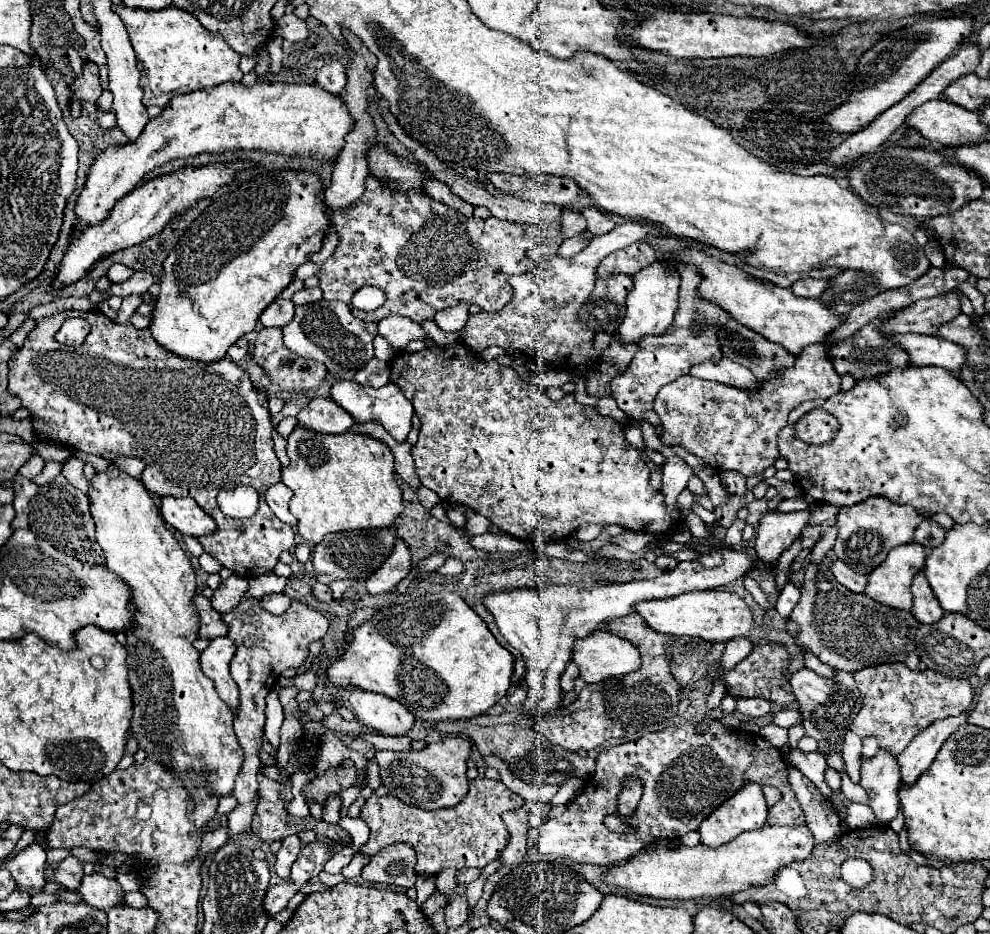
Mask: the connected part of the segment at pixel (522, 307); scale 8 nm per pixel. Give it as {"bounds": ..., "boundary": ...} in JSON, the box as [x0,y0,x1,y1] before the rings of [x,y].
{"bounds":[461,221,657,369],"boundary":[[[627,221],[623,225],[617,225],[613,231],[595,237],[581,253],[577,253],[571,259],[543,259],[531,271],[523,275],[513,275],[513,299],[509,301],[509,305],[495,313],[481,311],[469,315],[461,341],[465,345],[471,345],[471,349],[475,351],[499,345],[509,351],[521,353],[527,359],[545,359],[547,363],[553,363],[559,369],[577,369],[587,359],[597,355],[591,349],[595,333],[589,331],[589,327],[577,319],[579,307],[587,301],[587,297],[593,291],[595,267],[609,253],[645,241],[653,227],[657,225],[649,221]]]}

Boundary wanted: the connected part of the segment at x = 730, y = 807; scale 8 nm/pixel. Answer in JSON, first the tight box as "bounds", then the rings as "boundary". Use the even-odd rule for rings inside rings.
{"bounds":[701,783,767,847],"boundary":[[[747,783],[739,793],[727,799],[711,817],[707,817],[701,827],[701,843],[719,847],[735,839],[745,831],[763,827],[767,821],[767,803],[759,785]]]}

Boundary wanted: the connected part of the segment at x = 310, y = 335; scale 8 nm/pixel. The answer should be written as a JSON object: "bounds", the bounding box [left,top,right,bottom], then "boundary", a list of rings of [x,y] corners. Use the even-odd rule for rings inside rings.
{"bounds":[283,301,377,377],"boundary":[[[315,301],[307,305],[297,305],[295,317],[283,327],[283,341],[289,351],[299,357],[319,361],[335,377],[353,377],[367,361],[373,359],[373,339],[377,335],[375,323],[365,323],[351,317],[351,309],[343,301]]]}

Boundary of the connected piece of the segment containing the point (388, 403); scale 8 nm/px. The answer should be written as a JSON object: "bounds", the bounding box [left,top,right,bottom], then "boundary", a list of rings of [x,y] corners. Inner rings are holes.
{"bounds":[331,381,413,441],"boundary":[[[335,381],[331,387],[331,399],[341,405],[347,413],[351,413],[351,417],[357,423],[379,423],[383,425],[391,437],[396,441],[406,441],[407,433],[411,431],[411,417],[413,417],[413,405],[405,399],[405,395],[399,391],[397,385],[387,383],[385,387],[373,389],[373,387],[363,387],[355,381]]]}

